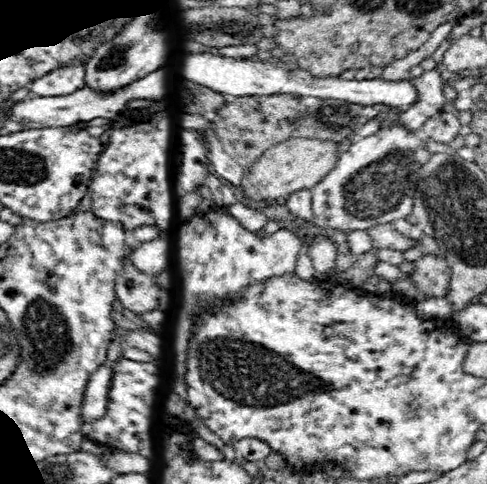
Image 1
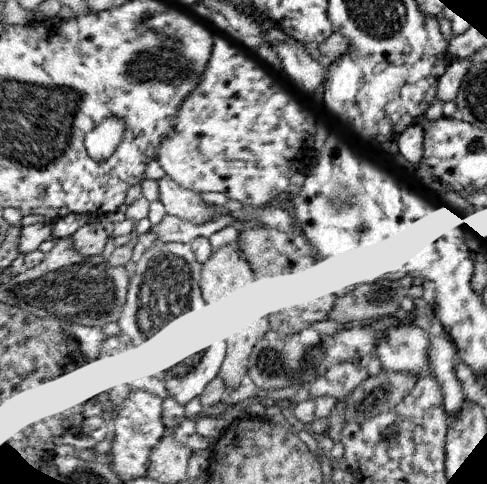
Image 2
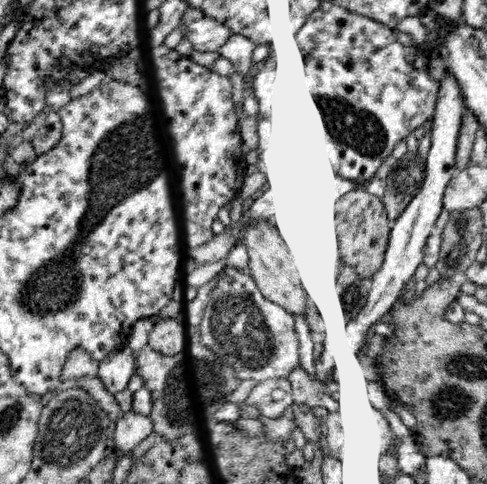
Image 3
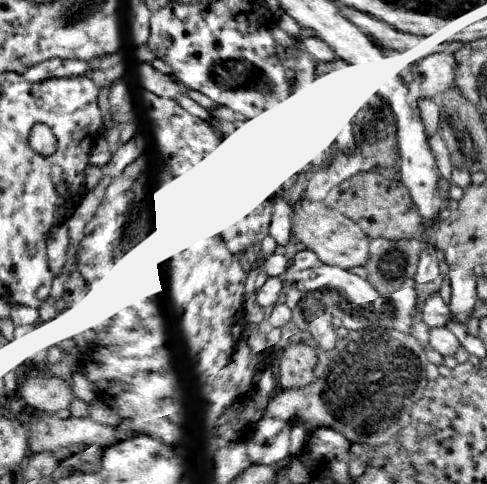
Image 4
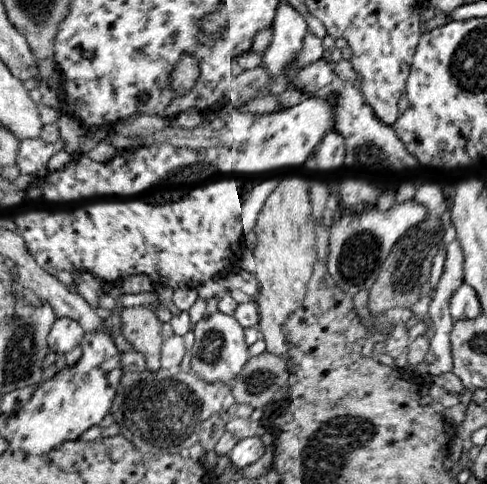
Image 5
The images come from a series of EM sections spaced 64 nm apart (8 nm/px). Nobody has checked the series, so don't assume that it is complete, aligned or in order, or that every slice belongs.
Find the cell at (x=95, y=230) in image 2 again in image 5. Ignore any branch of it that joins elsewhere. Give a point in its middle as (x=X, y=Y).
(x=142, y=326)

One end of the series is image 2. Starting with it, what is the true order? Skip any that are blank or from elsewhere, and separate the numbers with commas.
2, 3, 1, 4, 5

